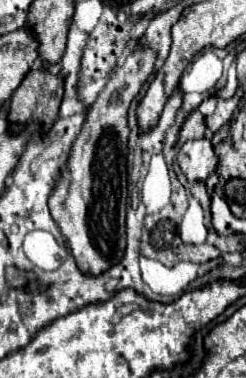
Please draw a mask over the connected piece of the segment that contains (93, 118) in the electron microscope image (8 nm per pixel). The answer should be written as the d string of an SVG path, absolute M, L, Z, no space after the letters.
M135 47L127 59L111 73L103 91L87 111L85 123L77 133L69 159L59 171L49 209L65 235L71 253L81 271L99 275L107 271L125 251L125 207L127 207L127 153L129 125L127 111L141 85L153 73L157 51L151 47Z

